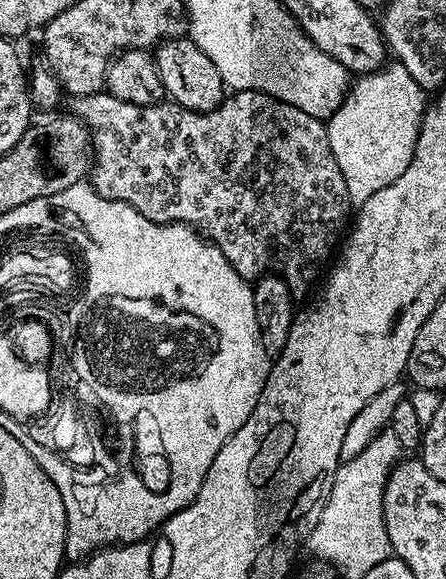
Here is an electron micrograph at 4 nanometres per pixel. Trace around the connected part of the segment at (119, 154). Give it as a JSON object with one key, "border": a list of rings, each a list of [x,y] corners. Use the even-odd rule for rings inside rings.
{"border":[[[105,89],[95,95],[79,95],[72,99],[75,99],[71,103],[72,109],[75,110],[72,111],[74,118],[86,125],[91,137],[93,166],[89,172],[89,183],[101,197],[133,205],[133,209],[137,209],[141,217],[149,217],[149,221],[154,223],[186,223],[187,226],[194,227],[204,239],[210,239],[217,245],[217,249],[221,249],[221,253],[225,253],[229,265],[237,269],[242,279],[254,281],[260,275],[268,274],[270,267],[267,266],[270,265],[271,258],[276,255],[279,258],[278,270],[289,285],[292,296],[299,297],[305,294],[315,282],[316,284],[320,282],[329,260],[336,254],[337,244],[348,226],[349,216],[353,211],[349,189],[345,189],[345,177],[341,177],[341,169],[337,169],[333,149],[329,149],[327,124],[324,120],[309,117],[309,113],[301,113],[301,109],[260,91],[234,92],[211,111],[190,111],[179,103],[170,101],[154,103],[151,107],[133,105],[129,101],[121,101],[121,97],[113,97]]]}

